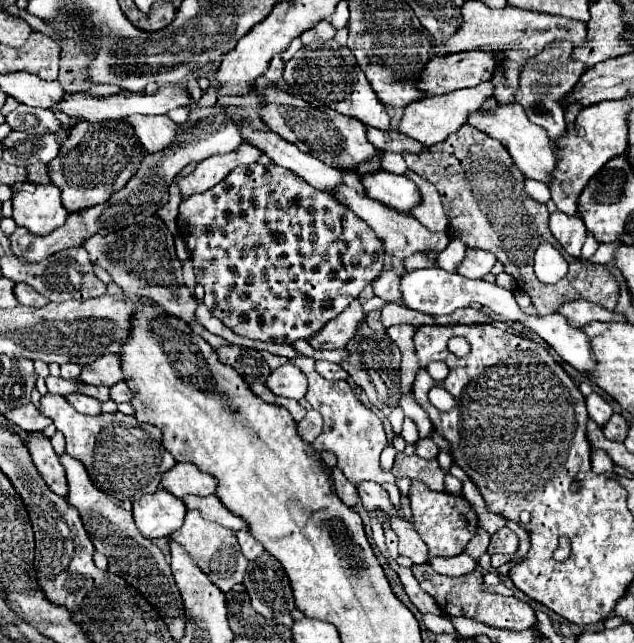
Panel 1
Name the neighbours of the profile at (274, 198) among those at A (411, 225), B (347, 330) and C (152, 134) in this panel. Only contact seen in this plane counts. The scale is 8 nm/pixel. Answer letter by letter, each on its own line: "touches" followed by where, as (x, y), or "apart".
A: touches (360, 218)
B: touches (331, 318)
C: apart

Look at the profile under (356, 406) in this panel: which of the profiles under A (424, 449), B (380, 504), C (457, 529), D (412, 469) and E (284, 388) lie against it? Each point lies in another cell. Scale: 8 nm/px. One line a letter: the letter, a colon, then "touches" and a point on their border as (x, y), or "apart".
A: apart
B: touches (370, 480)
C: touches (408, 488)
D: touches (399, 477)
E: touches (304, 374)

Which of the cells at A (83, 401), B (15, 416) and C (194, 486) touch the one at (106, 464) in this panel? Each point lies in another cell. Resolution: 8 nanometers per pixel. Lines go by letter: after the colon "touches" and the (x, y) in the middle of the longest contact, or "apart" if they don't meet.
A: touches (77, 410)
B: touches (44, 415)
C: touches (164, 473)

